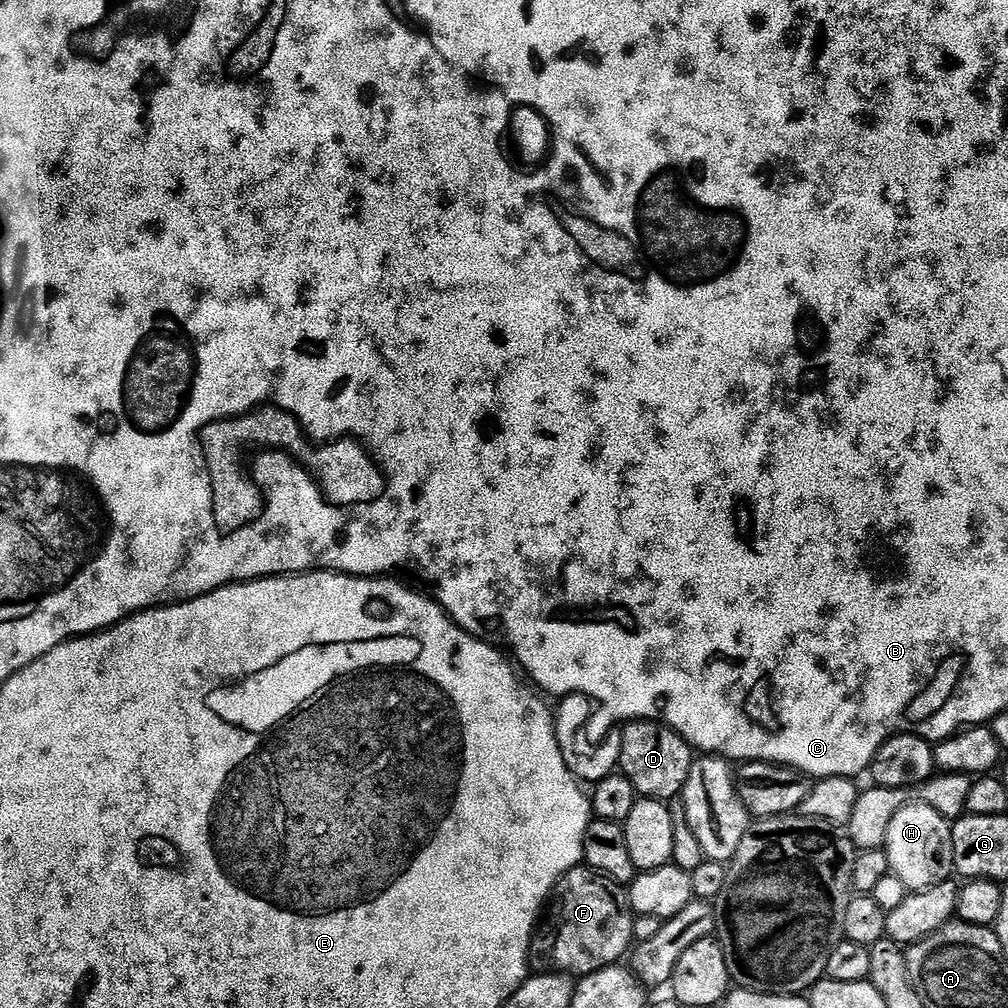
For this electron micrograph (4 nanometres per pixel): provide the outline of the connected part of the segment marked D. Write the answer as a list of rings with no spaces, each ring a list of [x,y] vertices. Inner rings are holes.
[[[643,718],[629,719],[627,724],[630,731],[640,733],[637,736],[628,736],[625,740],[621,739],[619,741],[618,768],[623,775],[627,776],[633,789],[641,797],[659,797],[664,794],[660,792],[670,791],[676,783],[679,785],[689,775],[694,763],[694,752],[676,731],[663,722],[657,723],[656,720]]]

